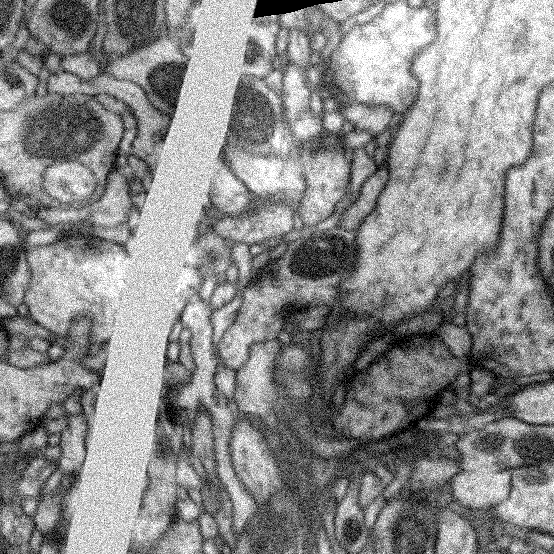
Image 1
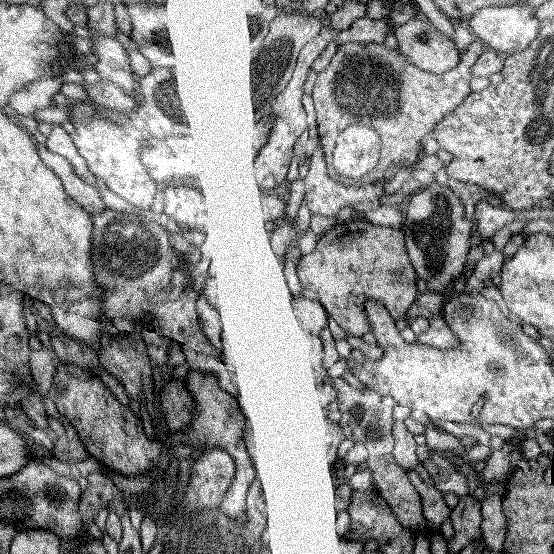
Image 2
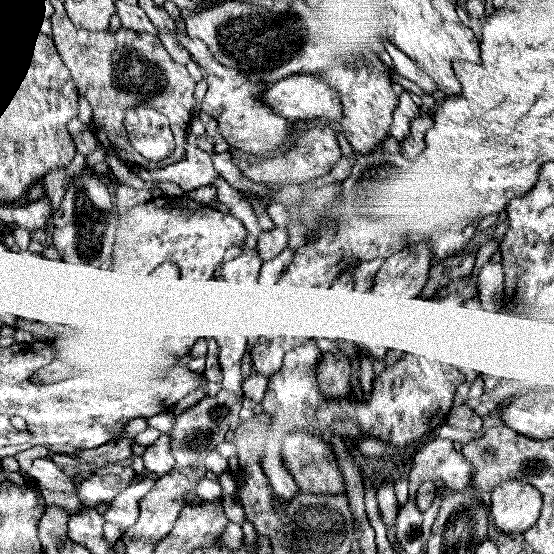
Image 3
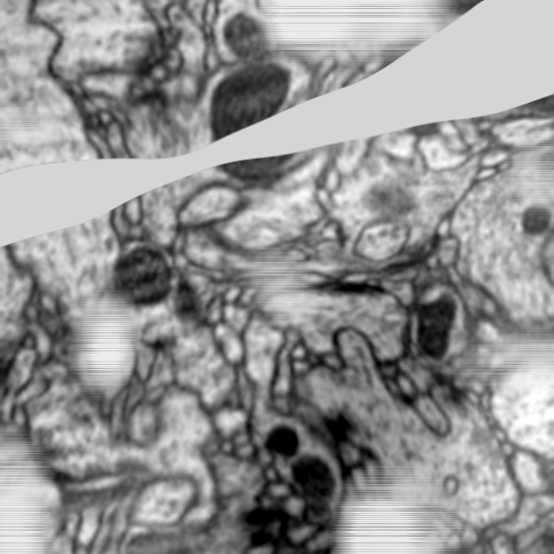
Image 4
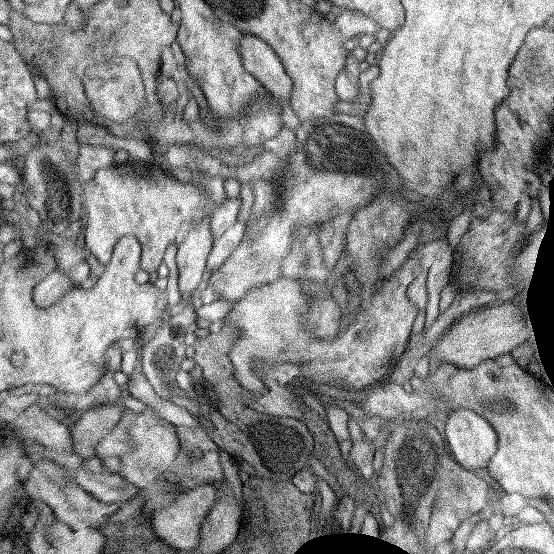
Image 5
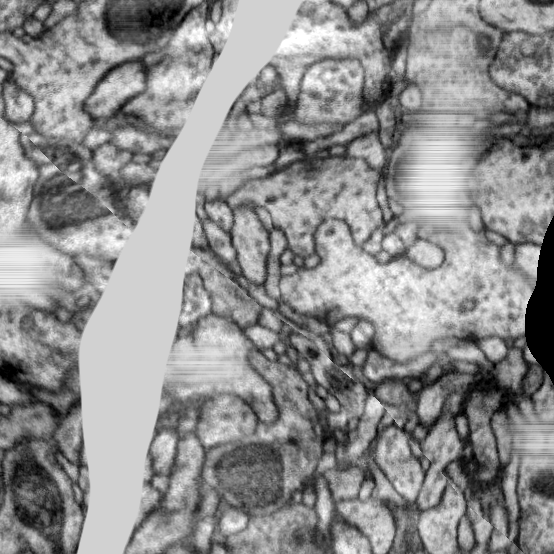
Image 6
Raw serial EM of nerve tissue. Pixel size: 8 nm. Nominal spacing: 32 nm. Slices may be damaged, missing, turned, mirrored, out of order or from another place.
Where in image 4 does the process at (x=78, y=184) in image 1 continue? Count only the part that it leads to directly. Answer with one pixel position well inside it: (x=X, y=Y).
(x=382, y=240)

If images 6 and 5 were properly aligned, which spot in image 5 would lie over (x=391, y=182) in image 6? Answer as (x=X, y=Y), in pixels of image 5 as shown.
(x=74, y=200)

